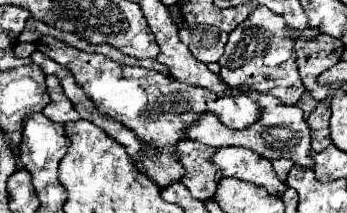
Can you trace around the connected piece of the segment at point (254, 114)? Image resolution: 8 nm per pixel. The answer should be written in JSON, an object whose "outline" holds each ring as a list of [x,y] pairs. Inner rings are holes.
{"outline":[[[42,36],[36,42],[36,48],[48,58],[52,58],[54,62],[70,68],[78,86],[84,88],[88,98],[96,104],[96,108],[102,114],[118,120],[128,130],[134,130],[136,138],[144,146],[150,146],[152,152],[132,156],[132,162],[142,174],[150,174],[150,178],[154,178],[154,182],[160,188],[182,180],[184,168],[178,162],[178,156],[174,154],[174,146],[180,140],[186,140],[188,126],[194,124],[194,120],[198,120],[202,114],[206,112],[214,114],[232,130],[244,130],[246,126],[252,126],[254,122],[258,122],[262,114],[262,108],[258,106],[258,102],[254,102],[250,96],[242,92],[228,90],[226,94],[220,96],[200,86],[182,84],[156,70],[118,64],[106,58],[104,54],[78,52],[78,48],[62,44],[54,36]]]}

